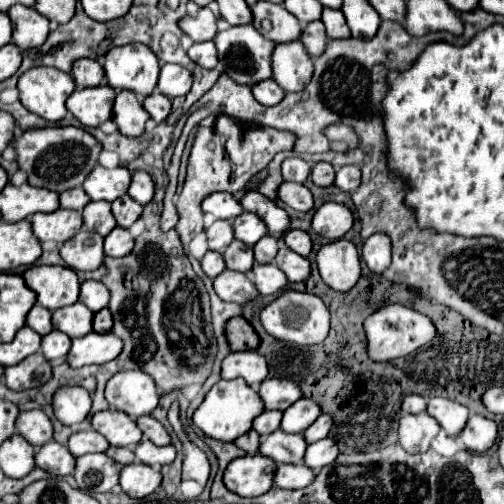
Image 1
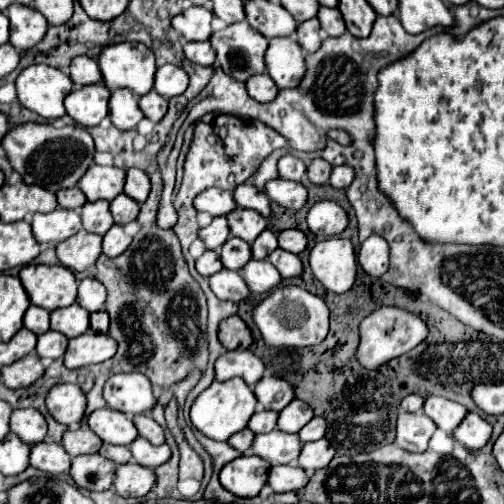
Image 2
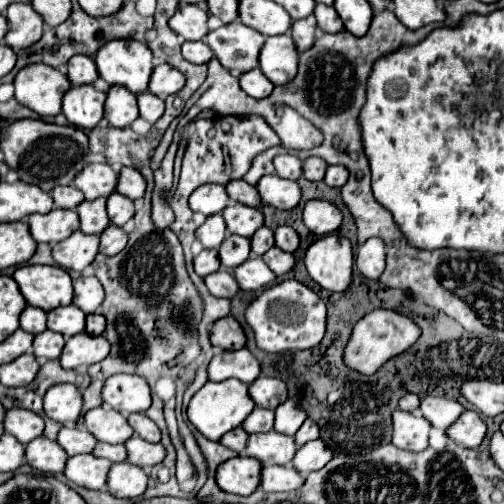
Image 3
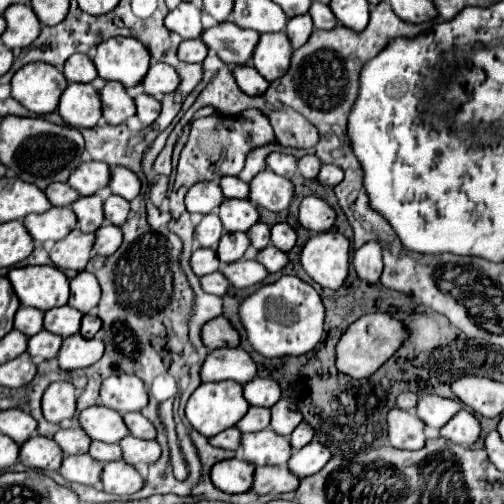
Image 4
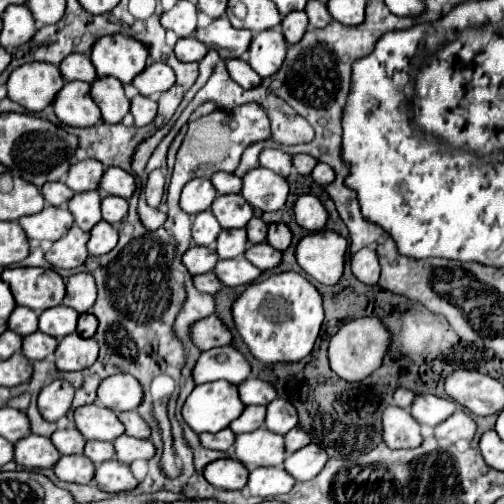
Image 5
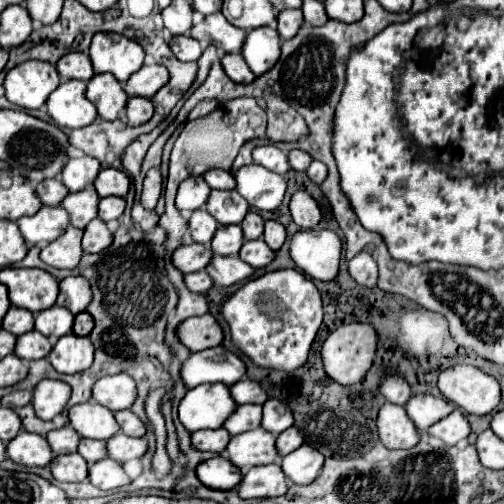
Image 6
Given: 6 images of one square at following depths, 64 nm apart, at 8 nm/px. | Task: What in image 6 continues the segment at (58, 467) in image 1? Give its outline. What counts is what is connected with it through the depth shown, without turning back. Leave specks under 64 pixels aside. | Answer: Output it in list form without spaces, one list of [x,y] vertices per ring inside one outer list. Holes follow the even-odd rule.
[[[22,430],[16,438],[6,444],[6,454],[16,464],[24,466],[46,466],[52,460],[52,450],[44,436]]]

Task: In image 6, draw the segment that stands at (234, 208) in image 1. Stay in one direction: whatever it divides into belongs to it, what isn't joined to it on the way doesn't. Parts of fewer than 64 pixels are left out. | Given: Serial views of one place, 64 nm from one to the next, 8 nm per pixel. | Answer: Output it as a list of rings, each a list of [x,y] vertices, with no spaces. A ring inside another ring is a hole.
[[[188,176],[180,182],[176,192],[176,208],[178,210],[196,210],[204,206],[204,200],[208,200],[208,184],[202,176]]]

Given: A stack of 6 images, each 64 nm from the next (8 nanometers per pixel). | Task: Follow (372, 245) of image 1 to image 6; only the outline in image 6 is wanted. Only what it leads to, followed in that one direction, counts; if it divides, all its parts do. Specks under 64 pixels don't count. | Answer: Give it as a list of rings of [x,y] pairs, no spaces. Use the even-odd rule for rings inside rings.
[[[360,252],[352,260],[348,260],[348,272],[360,286],[366,286],[366,288],[376,286],[378,268],[376,268],[374,258],[368,252]]]

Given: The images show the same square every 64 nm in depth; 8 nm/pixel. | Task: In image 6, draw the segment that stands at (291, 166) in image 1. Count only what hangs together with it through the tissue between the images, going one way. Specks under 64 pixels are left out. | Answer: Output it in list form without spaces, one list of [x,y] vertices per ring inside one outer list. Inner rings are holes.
[[[272,144],[254,148],[252,158],[254,158],[256,164],[260,164],[260,166],[264,166],[264,168],[276,172],[276,174],[284,174],[284,172],[290,168],[286,154],[284,154],[282,150],[278,150],[276,146],[272,146]]]

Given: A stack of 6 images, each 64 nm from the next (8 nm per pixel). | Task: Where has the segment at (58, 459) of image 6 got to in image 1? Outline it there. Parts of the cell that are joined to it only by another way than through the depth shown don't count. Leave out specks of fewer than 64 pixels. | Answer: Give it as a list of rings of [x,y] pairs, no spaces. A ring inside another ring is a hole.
[[[84,454],[76,458],[74,478],[78,482],[78,488],[90,494],[110,492],[118,486],[120,468],[122,466],[106,454]]]

